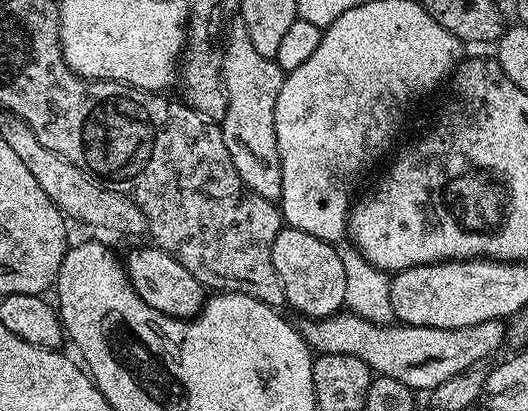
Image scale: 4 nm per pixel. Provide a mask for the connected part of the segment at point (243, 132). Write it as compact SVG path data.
M239 21L233 23L233 27L228 31L228 36L224 39L224 51L222 47L220 61L220 75L224 79L224 92L228 98L228 108L222 124L224 140L229 152L238 156L234 158L234 169L238 169L238 177L242 177L242 181L251 191L258 193L258 197L276 201L279 200L282 193L282 165L276 140L274 105L278 105L278 89L282 89L282 81L286 72L277 65L275 59L262 57L262 53L254 49L254 44L250 41L250 33L246 33L244 23Z

